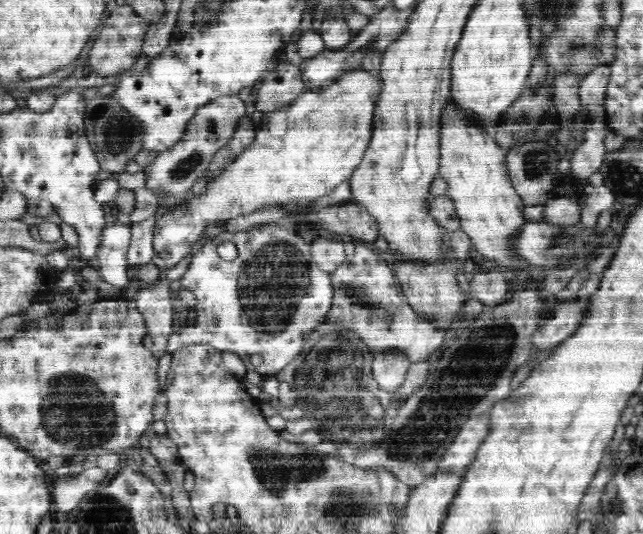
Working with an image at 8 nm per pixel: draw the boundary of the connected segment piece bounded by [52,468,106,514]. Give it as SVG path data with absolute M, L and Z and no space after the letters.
M90 468L74 478L60 478L54 482L54 508L60 514L69 514L82 502L82 498L94 490L106 476L106 470Z

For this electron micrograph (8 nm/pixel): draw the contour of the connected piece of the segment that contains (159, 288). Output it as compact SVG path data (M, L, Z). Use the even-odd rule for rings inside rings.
M190 253L186 254L185 258L177 263L174 272L165 273L155 284L143 285L135 294L134 302L142 312L146 329L153 340L151 349L154 350L154 358L162 358L163 354L166 354L168 336L174 332L174 310L170 302L174 295L170 292L170 280L182 278L191 258Z

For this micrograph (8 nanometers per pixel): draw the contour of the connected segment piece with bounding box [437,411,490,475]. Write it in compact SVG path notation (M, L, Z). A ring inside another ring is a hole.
M490 411L470 417L462 425L448 450L437 464L438 472L453 472L463 475L476 458L479 446L490 430Z

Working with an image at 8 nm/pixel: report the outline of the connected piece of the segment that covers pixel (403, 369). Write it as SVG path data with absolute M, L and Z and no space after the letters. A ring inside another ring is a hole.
M404 353L376 354L372 368L374 368L374 376L376 376L380 388L388 390L388 392L396 392L400 388L400 384L406 380L412 363L404 356Z

